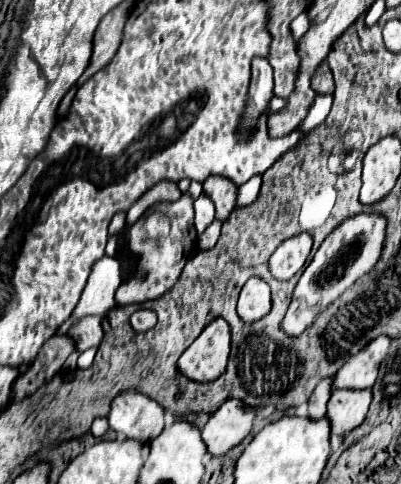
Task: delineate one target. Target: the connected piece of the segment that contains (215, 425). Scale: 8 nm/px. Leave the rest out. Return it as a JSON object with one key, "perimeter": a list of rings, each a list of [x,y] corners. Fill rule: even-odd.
{"perimeter":[[[228,400],[222,404],[202,428],[202,440],[210,456],[222,456],[236,444],[240,444],[252,428],[252,420],[258,408],[248,408],[240,400]]]}

